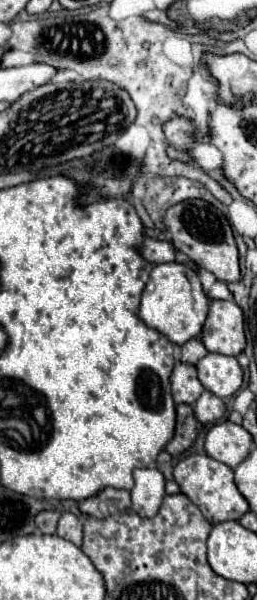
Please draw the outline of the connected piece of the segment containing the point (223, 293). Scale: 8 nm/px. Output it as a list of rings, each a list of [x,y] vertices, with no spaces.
[[[215,281],[215,285],[209,291],[209,297],[211,299],[227,299],[227,301],[233,301],[233,295],[229,293],[229,289],[227,289],[227,285],[223,281]]]

